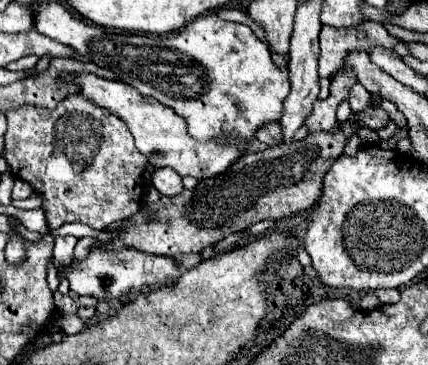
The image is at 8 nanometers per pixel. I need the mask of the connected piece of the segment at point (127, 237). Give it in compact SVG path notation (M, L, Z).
M348 120L336 134L318 132L300 142L284 142L282 146L272 146L264 152L246 152L224 174L200 180L194 190L182 190L172 198L156 192L156 188L150 186L142 202L142 210L148 210L150 218L140 226L126 224L118 238L112 238L110 242L96 242L94 246L100 250L136 248L146 254L174 258L176 254L184 252L202 252L228 234L242 232L256 222L268 218L280 220L306 212L320 198L322 176L342 154L348 136L354 134L352 126L358 124Z

